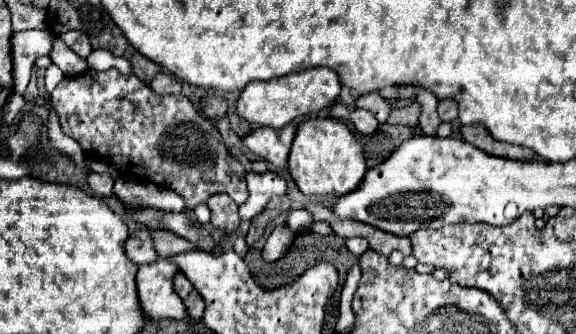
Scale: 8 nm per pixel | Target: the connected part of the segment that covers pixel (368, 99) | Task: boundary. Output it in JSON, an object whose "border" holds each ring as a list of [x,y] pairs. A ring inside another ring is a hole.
{"border":[[[374,92],[374,94],[358,96],[358,98],[356,98],[356,106],[358,106],[358,108],[364,108],[364,110],[370,110],[380,124],[386,124],[388,116],[390,116],[390,112],[392,112],[390,104],[388,104],[380,94],[376,94],[376,92]]]}

